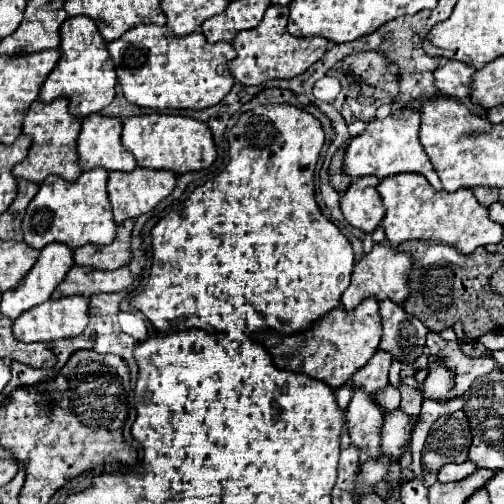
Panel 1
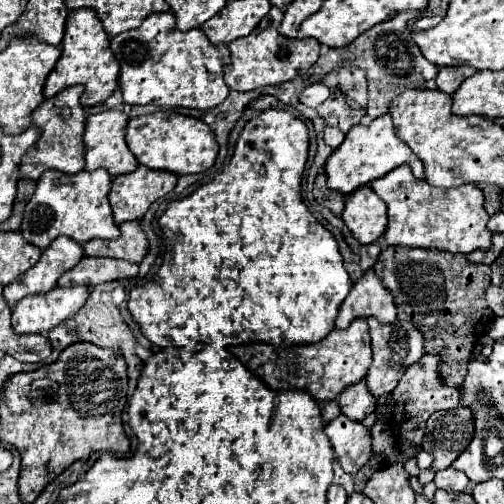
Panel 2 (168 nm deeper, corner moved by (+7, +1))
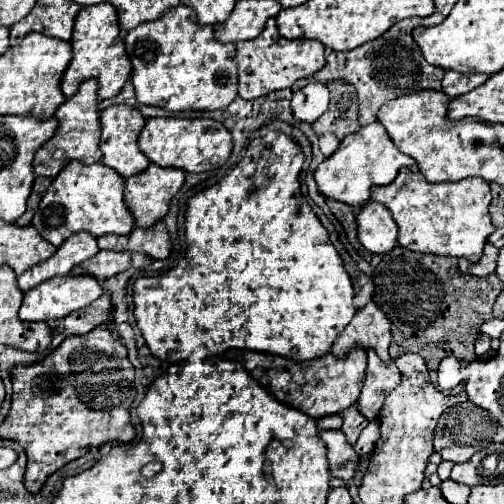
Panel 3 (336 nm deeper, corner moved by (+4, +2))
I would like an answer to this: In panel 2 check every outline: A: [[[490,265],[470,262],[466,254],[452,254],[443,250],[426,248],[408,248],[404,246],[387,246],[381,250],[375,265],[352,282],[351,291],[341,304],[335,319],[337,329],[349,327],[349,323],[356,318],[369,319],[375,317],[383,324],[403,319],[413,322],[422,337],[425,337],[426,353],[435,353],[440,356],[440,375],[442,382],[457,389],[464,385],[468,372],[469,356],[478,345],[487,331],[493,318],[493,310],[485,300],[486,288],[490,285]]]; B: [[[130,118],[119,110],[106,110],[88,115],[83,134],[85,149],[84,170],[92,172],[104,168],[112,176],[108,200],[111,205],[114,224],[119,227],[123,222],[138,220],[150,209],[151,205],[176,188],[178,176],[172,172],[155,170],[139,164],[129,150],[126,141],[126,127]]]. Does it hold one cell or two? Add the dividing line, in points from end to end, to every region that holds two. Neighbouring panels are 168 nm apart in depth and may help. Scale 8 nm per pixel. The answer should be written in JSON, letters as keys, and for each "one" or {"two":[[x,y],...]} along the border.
{"A":{"two":[[373,267],[375,275],[393,298],[398,318]]},"B":{"two":[[140,165],[132,171],[112,177]]}}

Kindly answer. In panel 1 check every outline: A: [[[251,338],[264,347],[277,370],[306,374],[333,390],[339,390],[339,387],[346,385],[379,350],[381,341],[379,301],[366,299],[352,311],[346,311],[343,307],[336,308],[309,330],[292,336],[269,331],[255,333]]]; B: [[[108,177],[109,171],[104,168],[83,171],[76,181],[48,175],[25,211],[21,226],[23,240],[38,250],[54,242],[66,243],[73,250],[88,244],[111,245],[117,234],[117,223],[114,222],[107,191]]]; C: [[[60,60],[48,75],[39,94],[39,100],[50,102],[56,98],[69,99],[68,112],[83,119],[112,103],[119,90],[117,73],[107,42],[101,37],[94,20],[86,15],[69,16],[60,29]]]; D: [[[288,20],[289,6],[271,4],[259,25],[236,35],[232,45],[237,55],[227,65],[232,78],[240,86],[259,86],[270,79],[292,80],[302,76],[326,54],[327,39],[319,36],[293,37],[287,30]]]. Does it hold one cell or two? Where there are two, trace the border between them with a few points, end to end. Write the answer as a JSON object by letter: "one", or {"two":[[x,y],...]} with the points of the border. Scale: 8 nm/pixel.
{"A":"one","B":"one","C":"one","D":"one"}

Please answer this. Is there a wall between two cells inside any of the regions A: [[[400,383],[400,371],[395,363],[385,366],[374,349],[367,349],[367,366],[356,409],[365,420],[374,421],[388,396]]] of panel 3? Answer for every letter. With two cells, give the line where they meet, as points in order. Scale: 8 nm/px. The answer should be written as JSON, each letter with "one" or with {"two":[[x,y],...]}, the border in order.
{"A":"one"}

